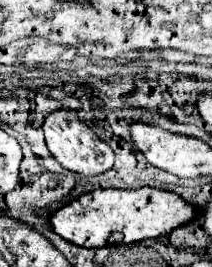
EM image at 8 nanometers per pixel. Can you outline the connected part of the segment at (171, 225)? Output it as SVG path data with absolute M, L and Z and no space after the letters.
M140 187L140 189L96 189L80 195L74 203L58 209L50 223L54 231L80 247L106 247L112 233L122 233L124 243L138 243L144 239L156 239L170 235L174 229L188 225L196 219L196 209L182 197L170 191Z

